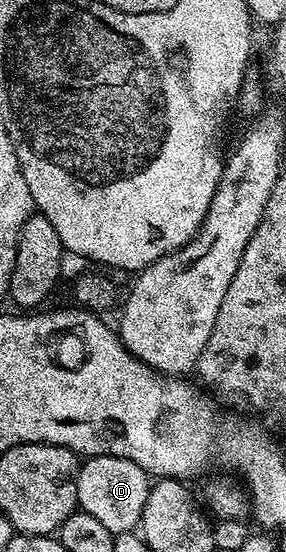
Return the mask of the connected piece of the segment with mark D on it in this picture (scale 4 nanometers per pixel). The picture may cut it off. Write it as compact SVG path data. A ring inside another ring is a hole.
M91 456L78 470L78 508L92 514L92 518L108 526L110 532L134 532L142 523L144 502L148 502L151 483L151 477L136 466L136 462L115 456Z

